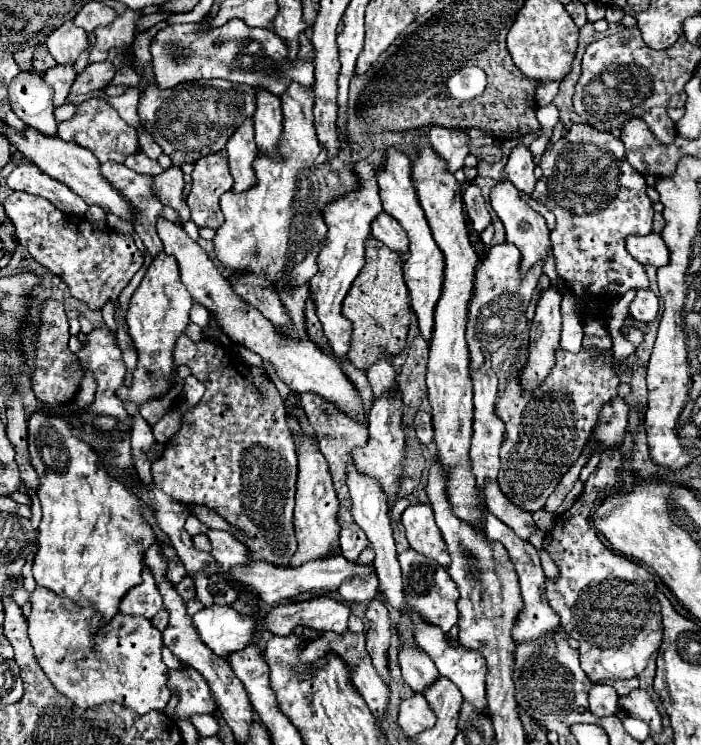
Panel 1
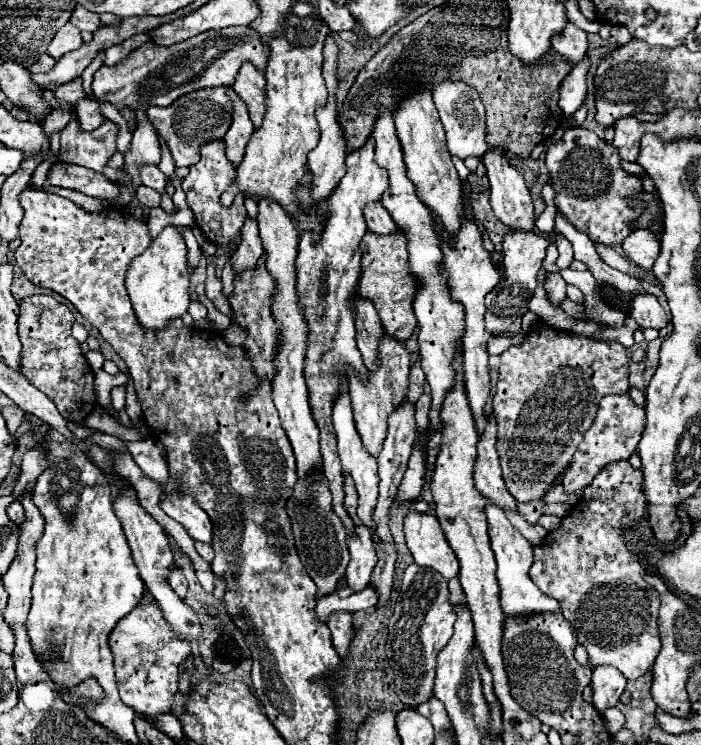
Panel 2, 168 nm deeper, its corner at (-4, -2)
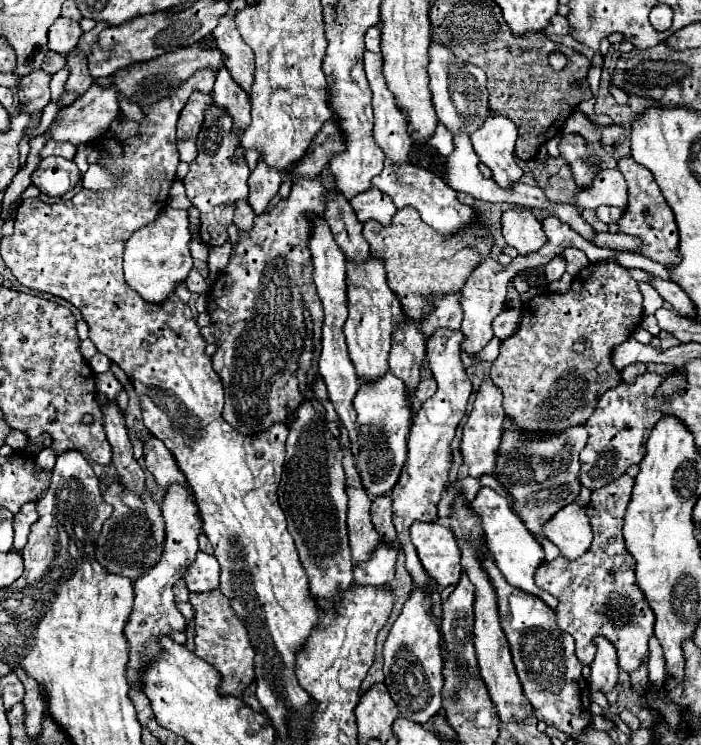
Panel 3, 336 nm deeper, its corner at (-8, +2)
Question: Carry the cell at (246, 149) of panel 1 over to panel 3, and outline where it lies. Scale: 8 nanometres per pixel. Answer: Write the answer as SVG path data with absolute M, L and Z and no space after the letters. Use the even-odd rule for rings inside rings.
M222 67L216 73L212 97L220 107L226 107L226 111L234 119L234 125L238 127L238 133L242 133L250 123L250 101L248 93L242 87L238 87L238 83L232 79L226 67Z

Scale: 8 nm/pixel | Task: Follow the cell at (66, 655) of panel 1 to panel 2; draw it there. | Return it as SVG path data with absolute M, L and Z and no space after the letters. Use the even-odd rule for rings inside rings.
M144 591L140 605L116 623L108 643L114 655L120 699L140 715L168 713L178 693L178 665L190 655L190 645L170 631L158 603L152 601L148 591Z

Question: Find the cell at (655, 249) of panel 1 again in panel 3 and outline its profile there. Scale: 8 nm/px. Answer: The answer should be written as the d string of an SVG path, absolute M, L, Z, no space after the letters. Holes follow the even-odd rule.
M596 233L596 239L592 239L596 247L610 247L610 249L626 249L626 251L636 251L640 247L640 239L622 235L622 233Z

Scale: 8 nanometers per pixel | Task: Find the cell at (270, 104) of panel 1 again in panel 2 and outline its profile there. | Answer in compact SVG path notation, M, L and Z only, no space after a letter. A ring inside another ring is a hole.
M244 63L232 89L238 93L238 97L248 105L248 113L250 119L254 123L254 129L260 127L260 123L264 121L264 75L260 71L256 71L256 67L252 67L250 63Z

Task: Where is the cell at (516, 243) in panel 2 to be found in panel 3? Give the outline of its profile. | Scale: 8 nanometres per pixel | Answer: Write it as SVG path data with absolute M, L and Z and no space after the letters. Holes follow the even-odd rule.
M508 209L502 213L502 235L520 255L534 253L548 241L542 223L528 209Z

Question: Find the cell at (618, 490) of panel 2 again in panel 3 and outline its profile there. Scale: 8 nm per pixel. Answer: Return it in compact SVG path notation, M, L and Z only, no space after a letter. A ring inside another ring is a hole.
M624 473L610 485L592 491L590 503L586 505L586 513L594 531L590 549L576 561L558 557L556 561L542 563L536 569L536 585L558 599L556 623L574 637L578 661L582 665L592 663L596 653L592 637L602 635L616 647L620 667L626 673L634 671L648 655L648 639L654 635L654 613L636 585L634 557L628 553L622 537L624 513L632 495L632 487L634 479Z

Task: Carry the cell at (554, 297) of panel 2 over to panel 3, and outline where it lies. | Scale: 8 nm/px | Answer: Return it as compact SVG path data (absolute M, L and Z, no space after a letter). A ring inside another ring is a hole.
M556 255L556 257L544 267L544 271L546 271L546 279L548 279L548 281L558 281L558 279L562 277L562 273L566 271L566 261L564 261L564 257L562 257L562 255Z

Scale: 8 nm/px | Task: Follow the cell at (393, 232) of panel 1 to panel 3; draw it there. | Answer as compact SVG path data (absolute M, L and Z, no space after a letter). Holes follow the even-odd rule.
M370 187L368 191L352 197L350 205L352 205L356 217L360 219L360 223L364 223L368 219L376 219L382 225L390 225L394 213L396 213L392 199L388 199L388 195L384 195L376 187Z

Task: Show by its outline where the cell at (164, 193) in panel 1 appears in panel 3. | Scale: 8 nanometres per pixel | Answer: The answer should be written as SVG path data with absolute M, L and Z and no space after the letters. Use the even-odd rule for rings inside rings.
M192 269L188 279L186 279L186 287L190 293L198 293L198 295L204 295L208 291L208 285L206 285L206 279L196 271Z

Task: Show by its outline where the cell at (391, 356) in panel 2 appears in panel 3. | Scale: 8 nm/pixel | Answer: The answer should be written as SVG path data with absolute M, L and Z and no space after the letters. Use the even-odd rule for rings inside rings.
M368 255L366 263L358 265L346 261L346 285L348 285L348 319L344 323L344 335L350 351L350 359L356 367L356 375L362 381L376 381L388 373L388 353L394 325L404 323L404 311L386 283L386 269L382 259Z

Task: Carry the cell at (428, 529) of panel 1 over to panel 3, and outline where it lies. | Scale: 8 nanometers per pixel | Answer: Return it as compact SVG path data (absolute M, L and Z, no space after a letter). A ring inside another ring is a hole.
M414 523L410 527L410 541L418 551L424 571L440 585L456 585L460 567L460 549L450 529L438 523Z

